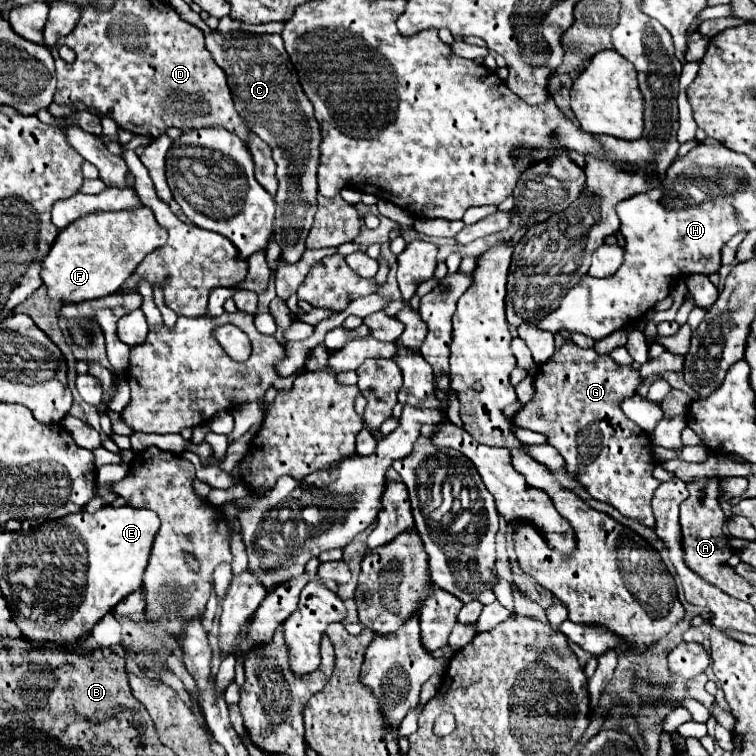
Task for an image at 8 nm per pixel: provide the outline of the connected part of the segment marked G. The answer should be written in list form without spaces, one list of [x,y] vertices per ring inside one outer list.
[[[565,339],[561,347],[555,347],[549,361],[539,365],[535,395],[515,415],[513,423],[547,435],[549,445],[563,455],[567,473],[575,475],[591,497],[607,501],[625,517],[653,527],[651,497],[661,481],[651,475],[655,467],[651,441],[621,411],[621,401],[633,397],[639,383],[641,377],[631,365],[617,365],[609,355],[599,355],[593,347],[581,349],[571,339]]]

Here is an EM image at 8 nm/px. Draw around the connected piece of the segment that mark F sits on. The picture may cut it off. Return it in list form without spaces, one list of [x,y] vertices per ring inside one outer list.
[[[147,207],[133,209],[133,211],[107,211],[107,213],[97,211],[87,217],[81,217],[59,231],[51,251],[41,263],[41,279],[47,287],[47,297],[63,303],[81,303],[81,301],[111,295],[119,291],[123,281],[137,269],[139,261],[143,261],[145,255],[149,255],[153,249],[165,243],[167,243],[167,231],[155,221],[153,211]]]

